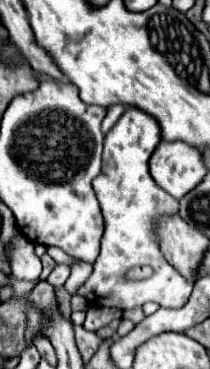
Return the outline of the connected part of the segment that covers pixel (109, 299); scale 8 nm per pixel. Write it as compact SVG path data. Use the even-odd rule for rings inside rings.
M127 108L105 136L101 174L93 180L105 232L101 238L101 254L93 264L93 274L77 292L97 306L127 310L143 306L145 302L157 302L163 308L181 308L191 296L193 284L185 282L183 276L171 268L159 248L157 220L179 212L179 202L161 190L149 174L149 158L159 142L161 128L157 120L137 108ZM133 266L151 266L153 276L145 280L127 280L125 274Z

